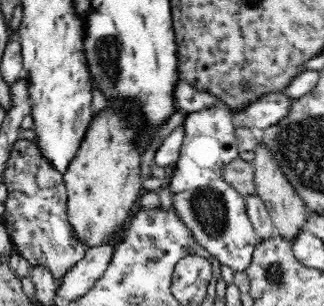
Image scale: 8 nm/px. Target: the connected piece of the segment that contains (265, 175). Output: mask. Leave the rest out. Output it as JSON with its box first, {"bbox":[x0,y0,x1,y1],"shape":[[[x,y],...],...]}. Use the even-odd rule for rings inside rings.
{"bbox":[252,141,306,242],"shape":[[[259,141],[255,147],[255,153],[256,158],[252,165],[256,181],[256,193],[266,204],[271,220],[274,222],[274,226],[276,226],[277,234],[292,242],[297,233],[303,229],[304,222],[306,221],[306,213],[304,211],[306,205],[304,205],[300,195],[284,176],[284,170],[282,170],[279,162],[273,157],[271,150],[267,149]]]}

